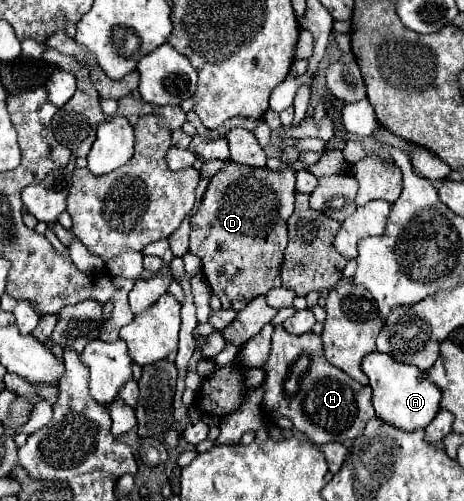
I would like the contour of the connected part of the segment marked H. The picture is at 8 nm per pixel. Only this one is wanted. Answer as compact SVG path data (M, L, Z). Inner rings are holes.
M278 325L272 335L272 353L264 371L264 409L274 419L288 417L294 427L316 445L354 441L374 417L374 409L370 407L372 389L330 365L322 353L322 339L314 333L292 335L284 331L284 325Z

